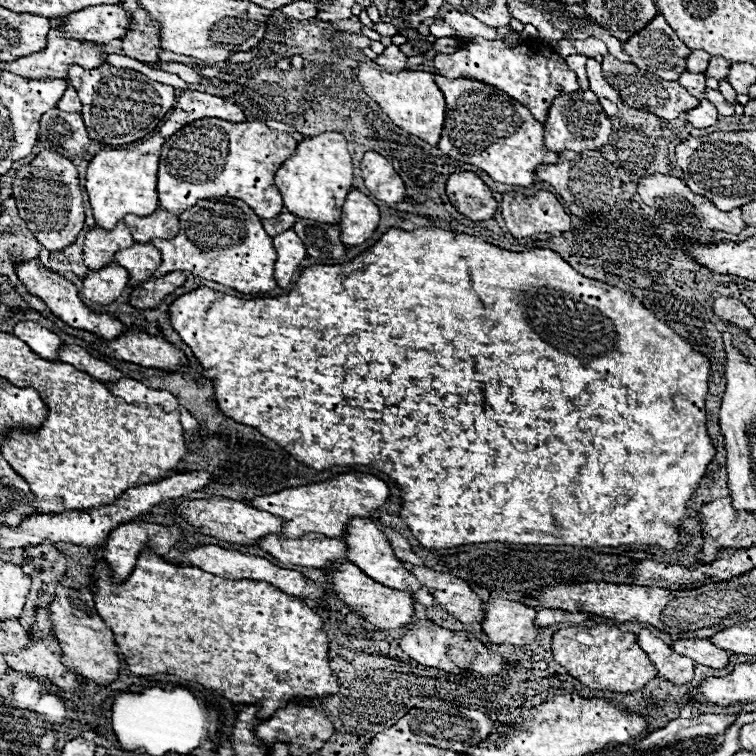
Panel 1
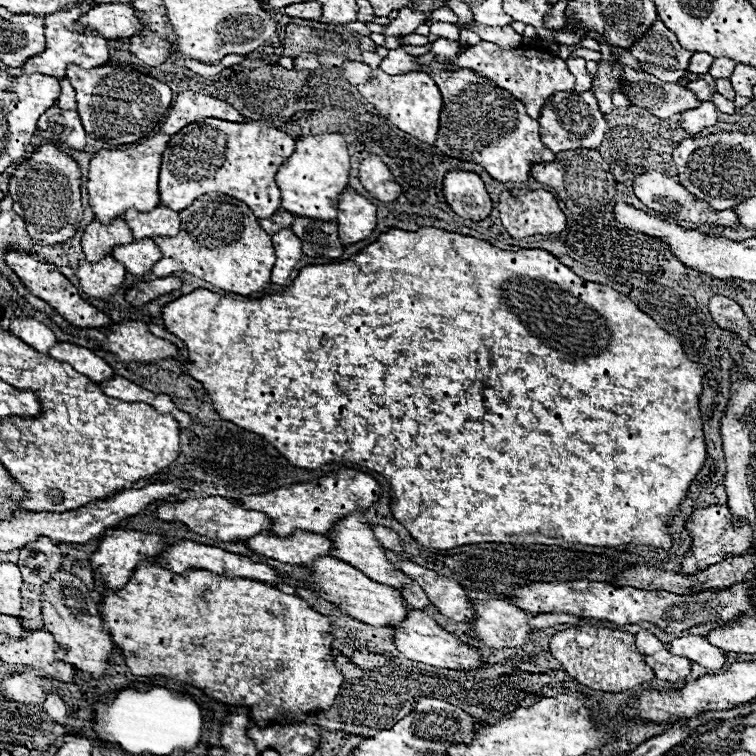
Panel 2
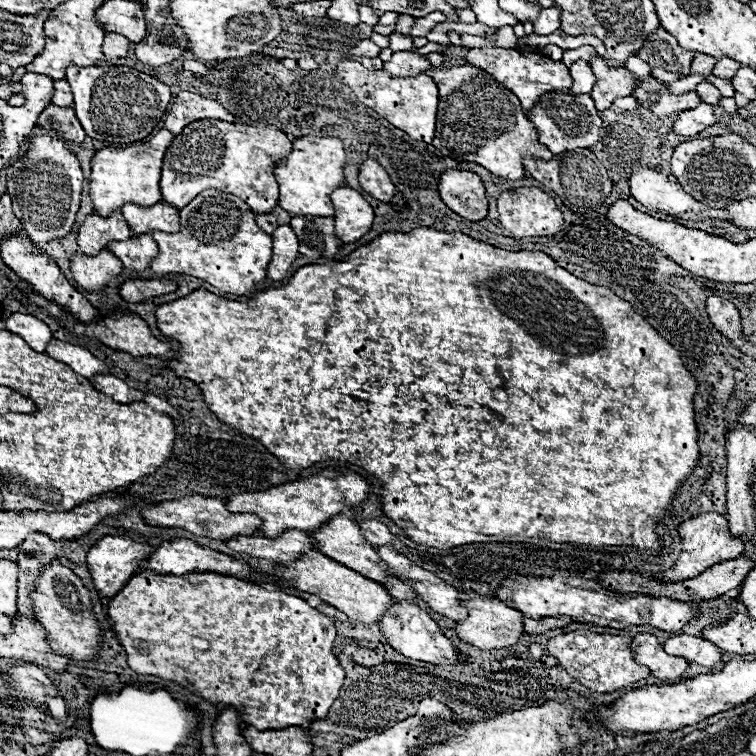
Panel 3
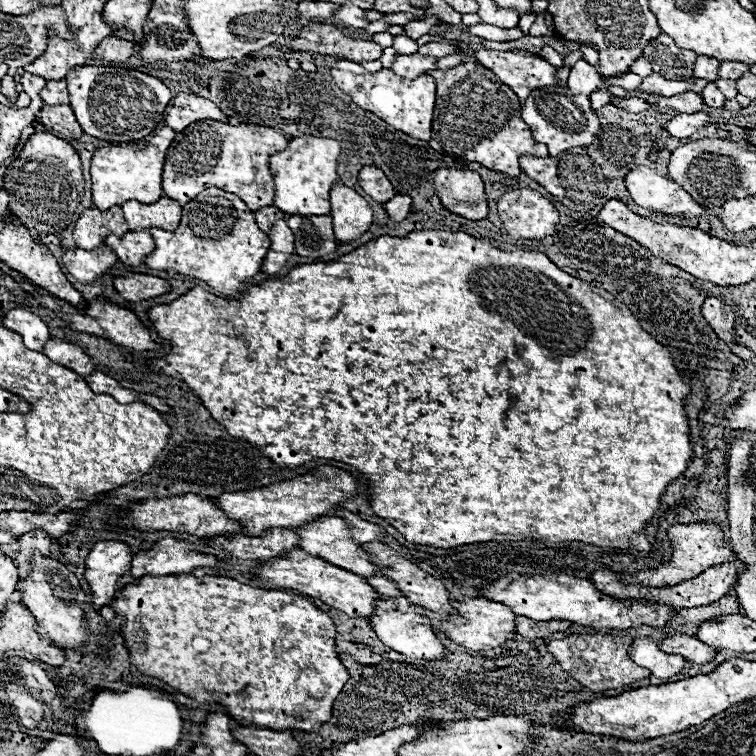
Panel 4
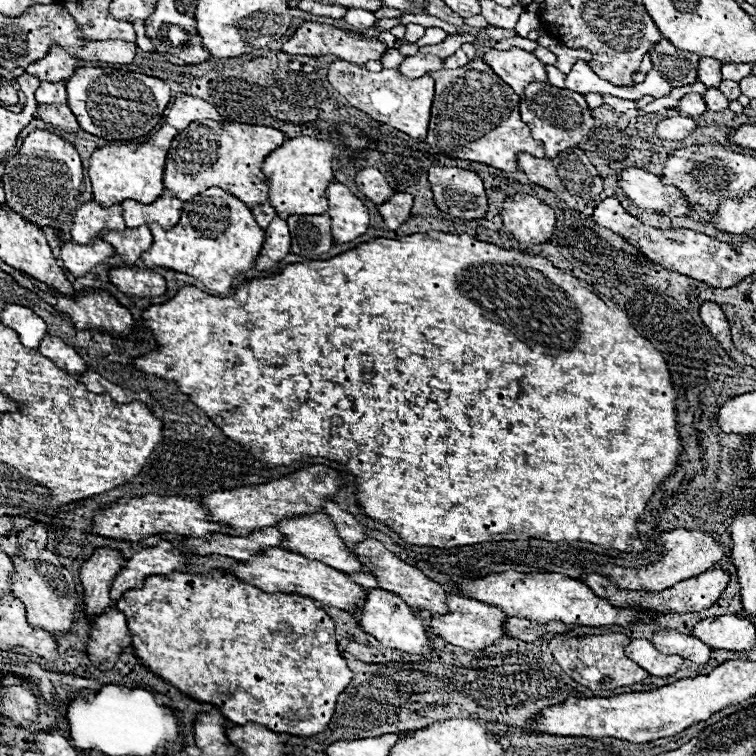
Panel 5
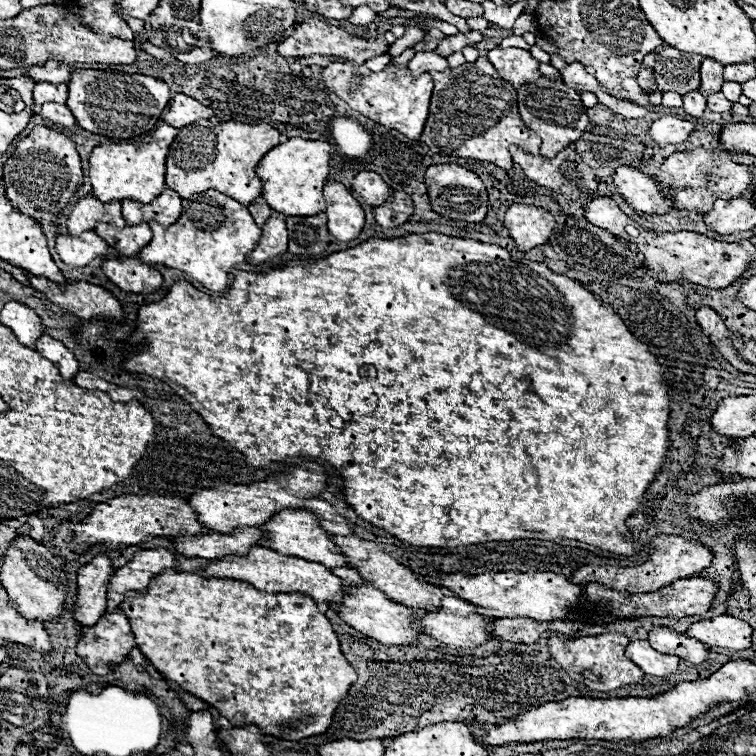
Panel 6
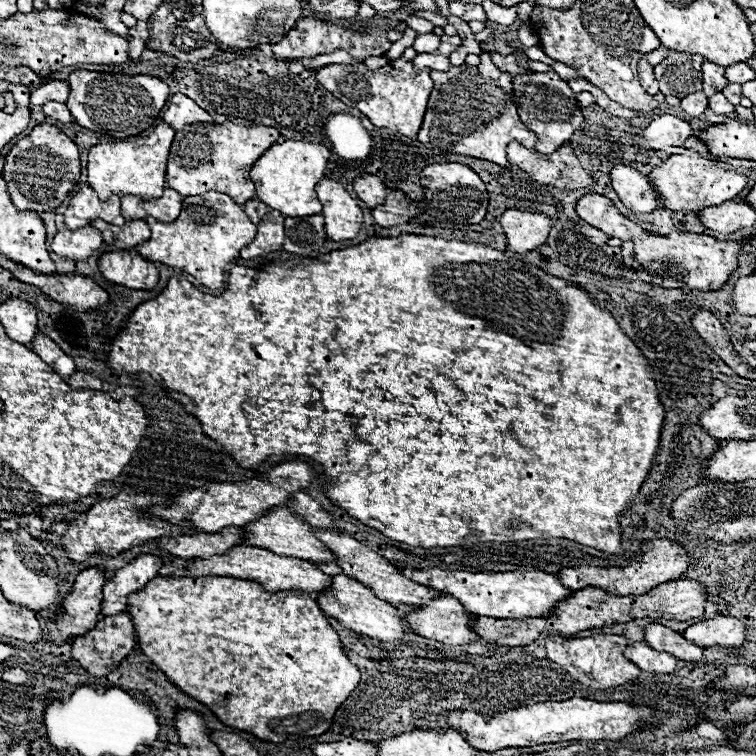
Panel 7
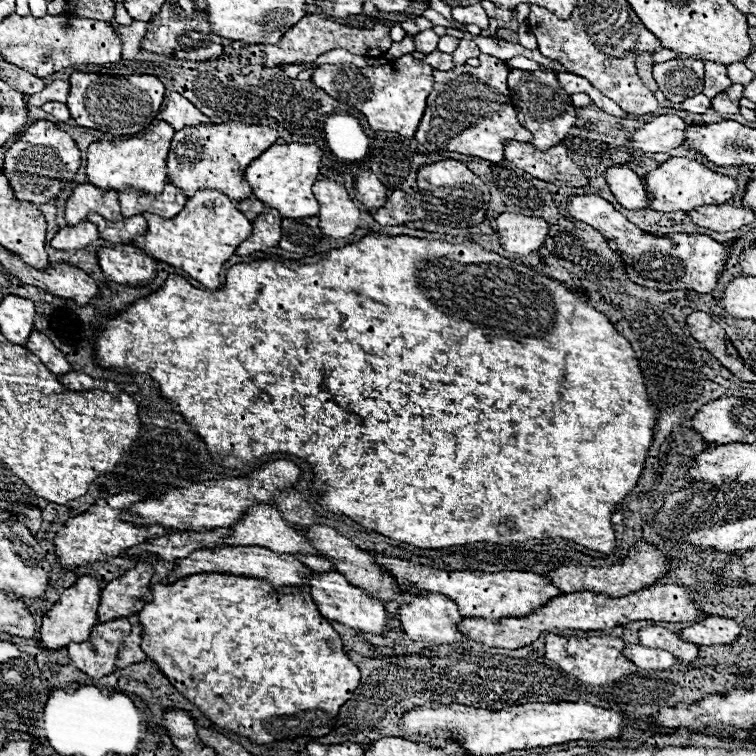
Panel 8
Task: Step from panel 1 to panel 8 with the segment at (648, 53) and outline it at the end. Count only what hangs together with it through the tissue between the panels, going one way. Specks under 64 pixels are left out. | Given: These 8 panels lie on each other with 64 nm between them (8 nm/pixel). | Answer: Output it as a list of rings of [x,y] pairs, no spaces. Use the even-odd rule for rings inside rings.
[[[676,58],[654,66],[654,80],[666,100],[682,102],[704,88],[704,62],[698,58]]]

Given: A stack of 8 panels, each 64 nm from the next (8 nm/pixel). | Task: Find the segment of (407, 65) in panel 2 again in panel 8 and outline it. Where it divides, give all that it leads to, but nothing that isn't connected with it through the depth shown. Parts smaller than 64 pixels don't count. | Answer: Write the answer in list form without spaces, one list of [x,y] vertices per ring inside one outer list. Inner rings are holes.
[[[434,50],[430,54],[426,54],[422,60],[422,64],[430,64],[434,70],[450,70],[454,66],[452,62],[452,54],[444,54],[440,50]]]

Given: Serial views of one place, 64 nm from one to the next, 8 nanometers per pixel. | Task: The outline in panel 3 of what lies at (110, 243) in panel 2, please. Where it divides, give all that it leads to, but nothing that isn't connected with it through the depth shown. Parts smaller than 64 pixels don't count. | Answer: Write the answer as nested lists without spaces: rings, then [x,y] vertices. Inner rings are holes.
[[[120,210],[112,212],[108,218],[90,214],[78,228],[78,246],[88,256],[96,256],[102,250],[106,250],[112,240],[122,242],[128,238],[130,238],[130,228]]]

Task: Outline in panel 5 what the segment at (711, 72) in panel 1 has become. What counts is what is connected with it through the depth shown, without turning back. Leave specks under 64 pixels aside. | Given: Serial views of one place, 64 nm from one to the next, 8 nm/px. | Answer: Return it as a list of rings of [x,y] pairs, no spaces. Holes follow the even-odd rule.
[[[722,64],[722,79],[740,82],[752,74],[753,64]]]

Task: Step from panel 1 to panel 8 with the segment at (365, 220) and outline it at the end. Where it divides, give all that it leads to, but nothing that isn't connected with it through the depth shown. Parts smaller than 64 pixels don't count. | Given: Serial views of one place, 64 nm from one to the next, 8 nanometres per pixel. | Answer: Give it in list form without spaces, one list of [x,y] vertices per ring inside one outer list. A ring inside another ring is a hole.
[[[318,180],[314,184],[314,196],[320,202],[320,228],[330,238],[348,238],[356,232],[360,222],[360,210],[348,196],[346,188],[334,180]]]

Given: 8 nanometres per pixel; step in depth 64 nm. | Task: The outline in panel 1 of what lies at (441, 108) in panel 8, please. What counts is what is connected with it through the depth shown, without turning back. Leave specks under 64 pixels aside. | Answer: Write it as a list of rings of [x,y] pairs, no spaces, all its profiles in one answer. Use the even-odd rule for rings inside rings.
[[[434,76],[446,96],[446,120],[438,148],[460,162],[484,170],[500,184],[530,188],[536,182],[536,166],[556,164],[558,154],[544,146],[544,126],[508,94],[472,78],[450,80]]]

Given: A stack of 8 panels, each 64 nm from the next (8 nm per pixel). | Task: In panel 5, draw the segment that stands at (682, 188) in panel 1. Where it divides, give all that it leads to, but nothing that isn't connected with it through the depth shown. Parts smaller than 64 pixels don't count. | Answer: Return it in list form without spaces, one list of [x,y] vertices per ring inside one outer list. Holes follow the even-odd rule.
[[[634,166],[622,170],[620,186],[624,194],[646,212],[664,214],[670,218],[688,216],[688,212],[694,212],[692,204],[676,186],[662,184],[662,178],[648,170]]]

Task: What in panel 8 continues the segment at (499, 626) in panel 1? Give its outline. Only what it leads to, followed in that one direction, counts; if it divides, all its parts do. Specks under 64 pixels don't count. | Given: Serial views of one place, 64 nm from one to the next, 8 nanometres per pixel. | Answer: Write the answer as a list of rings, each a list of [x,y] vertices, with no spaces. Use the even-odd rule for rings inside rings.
[[[426,594],[400,606],[400,628],[412,640],[428,640],[436,644],[454,644],[466,640],[458,630],[464,616],[458,614],[454,600],[442,594]]]

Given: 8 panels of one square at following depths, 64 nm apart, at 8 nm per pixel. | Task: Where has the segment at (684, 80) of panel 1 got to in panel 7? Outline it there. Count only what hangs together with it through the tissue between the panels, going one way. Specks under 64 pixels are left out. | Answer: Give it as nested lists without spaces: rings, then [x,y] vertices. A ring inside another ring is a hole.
[[[720,92],[720,94],[716,94],[716,96],[712,96],[712,98],[708,98],[710,100],[710,110],[714,110],[716,114],[730,114],[730,112],[734,112],[734,104],[730,104],[726,98],[724,98],[724,94]]]

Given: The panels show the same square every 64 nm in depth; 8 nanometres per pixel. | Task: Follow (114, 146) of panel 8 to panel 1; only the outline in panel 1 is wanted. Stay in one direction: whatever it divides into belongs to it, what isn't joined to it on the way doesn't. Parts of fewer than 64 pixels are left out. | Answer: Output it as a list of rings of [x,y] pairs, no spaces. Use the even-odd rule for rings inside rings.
[[[158,134],[128,144],[122,150],[102,150],[98,152],[86,170],[86,192],[90,196],[92,214],[100,228],[112,230],[118,222],[124,220],[126,214],[148,216],[158,210],[158,196],[156,196],[156,172],[158,172],[158,158],[164,138]]]

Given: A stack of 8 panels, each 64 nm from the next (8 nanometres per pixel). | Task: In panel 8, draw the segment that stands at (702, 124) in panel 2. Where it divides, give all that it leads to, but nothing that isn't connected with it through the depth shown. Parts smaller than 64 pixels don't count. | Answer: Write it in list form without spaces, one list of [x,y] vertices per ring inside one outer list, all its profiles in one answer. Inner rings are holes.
[[[662,114],[656,116],[652,122],[644,124],[642,128],[638,128],[630,136],[630,140],[634,142],[636,150],[642,150],[646,154],[670,152],[684,142],[684,130],[686,122],[680,116]]]

